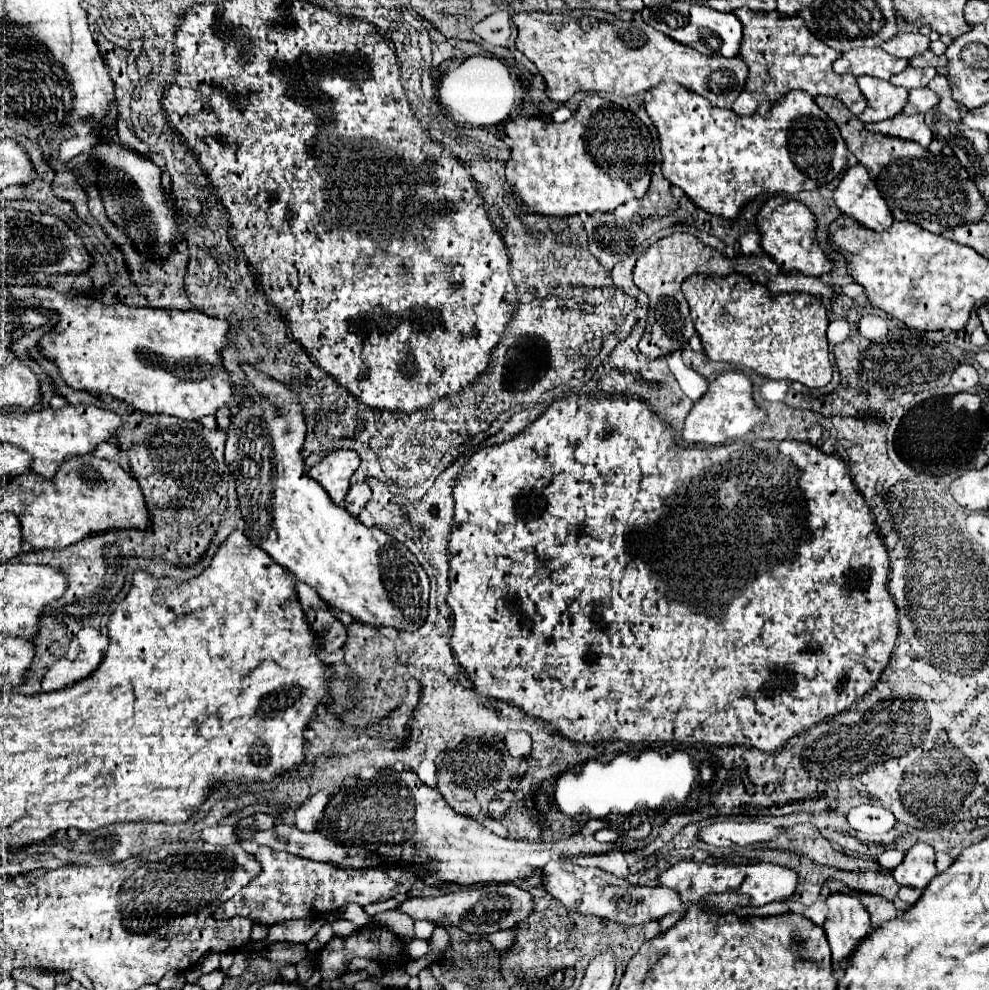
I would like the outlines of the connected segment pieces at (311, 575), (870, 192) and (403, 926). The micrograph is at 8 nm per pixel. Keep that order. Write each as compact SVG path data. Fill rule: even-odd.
M245 366L245 372L257 392L269 402L277 404L277 410L251 408L235 412L231 416L231 426L227 428L225 462L235 474L247 538L255 546L263 548L279 566L287 568L297 580L309 584L331 608L353 616L353 620L361 624L391 626L395 630L417 632L425 624L429 608L429 578L423 566L401 542L379 528L367 528L365 524L361 524L345 508L335 506L329 494L319 486L319 482L305 476L301 458L305 418L301 414L301 406L297 404L297 396L289 386L283 386L281 382L257 372L251 366Z
M861 164L851 166L843 174L837 190L833 192L833 202L841 214L857 220L869 230L883 232L893 222L889 206L885 206L885 200Z
M393 908L393 910L387 910L387 912L381 912L375 916L375 922L381 922L385 924L387 928L391 928L395 934L399 936L409 936L413 938L413 918L403 914L401 910Z

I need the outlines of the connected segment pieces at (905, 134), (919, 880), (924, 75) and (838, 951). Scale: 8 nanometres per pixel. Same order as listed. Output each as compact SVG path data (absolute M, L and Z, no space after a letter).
M897 114L885 122L877 122L877 124L867 124L869 132L877 132L877 134L885 134L885 136L895 136L895 138L903 138L903 140L913 140L919 142L921 146L929 146L933 140L931 130L927 128L923 114L913 114L913 116L905 116L905 114Z
M915 844L905 860L893 870L893 878L899 886L909 886L923 890L937 876L935 852L929 844Z
M907 66L901 74L895 74L889 82L893 86L901 86L905 90L923 88L923 86L927 86L933 80L935 74L937 74L935 68L911 68L911 66Z
M833 892L827 896L827 920L823 924L833 960L839 962L855 952L863 938L871 932L871 920L859 898Z

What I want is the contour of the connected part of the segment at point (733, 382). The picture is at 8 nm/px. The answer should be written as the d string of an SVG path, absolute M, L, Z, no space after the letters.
M725 372L719 374L697 404L693 404L685 418L681 438L687 444L725 444L727 440L743 438L763 422L765 412L759 410L751 398L751 380L741 372Z

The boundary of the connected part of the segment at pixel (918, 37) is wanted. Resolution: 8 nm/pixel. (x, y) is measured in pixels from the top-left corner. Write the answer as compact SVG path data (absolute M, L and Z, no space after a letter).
M901 32L901 34L897 34L897 38L889 38L889 42L883 48L885 48L885 52L889 52L893 56L911 58L929 48L929 38L919 32L913 32L913 34Z

